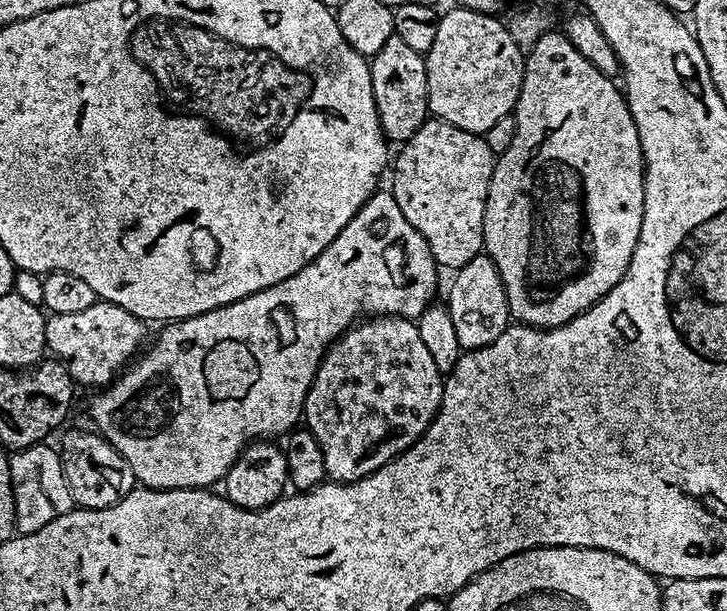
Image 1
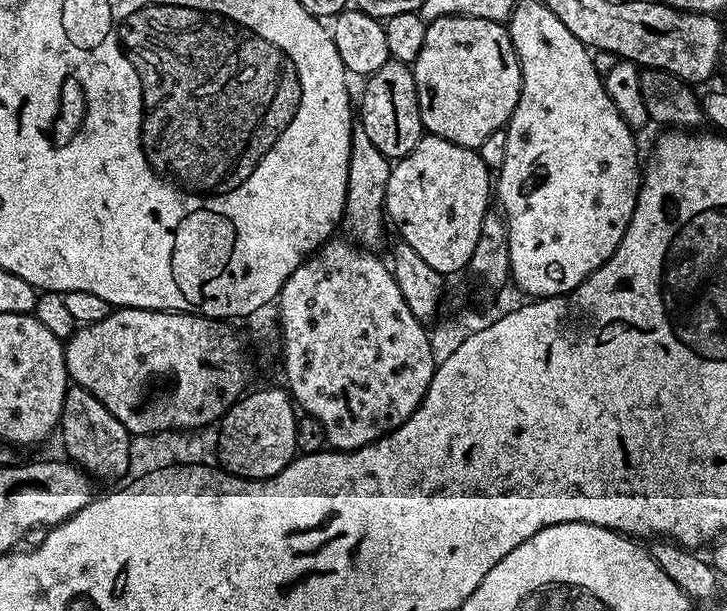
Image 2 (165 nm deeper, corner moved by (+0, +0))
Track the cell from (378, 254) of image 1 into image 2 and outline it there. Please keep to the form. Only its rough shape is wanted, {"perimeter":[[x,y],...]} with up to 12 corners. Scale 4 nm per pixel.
{"perimeter":[[353,127],[342,224],[379,249],[392,164]]}

